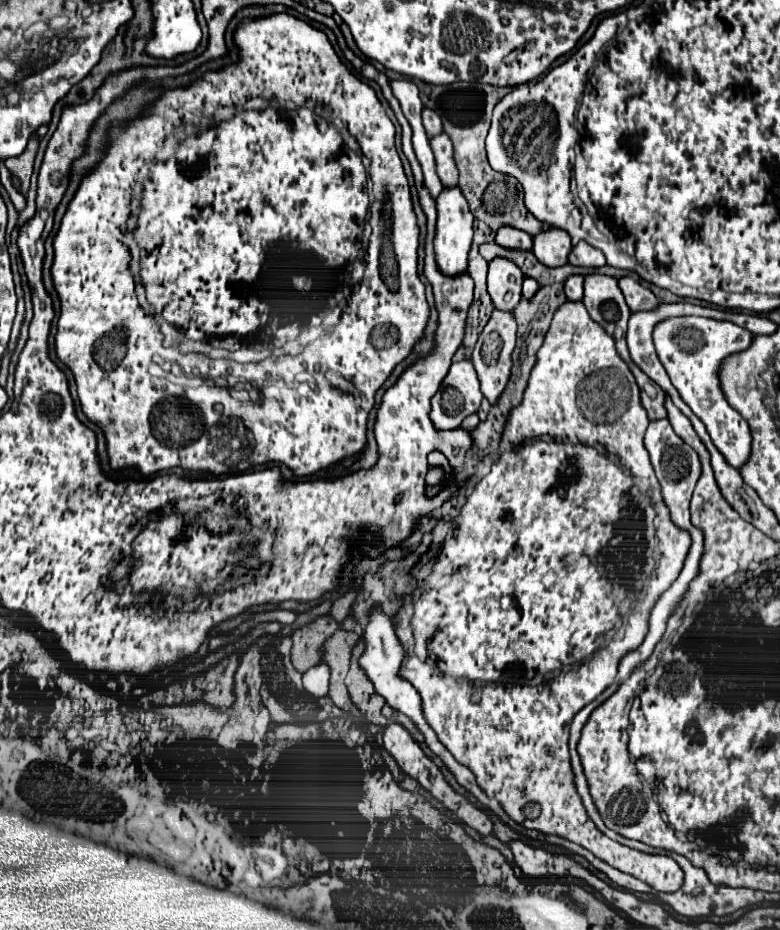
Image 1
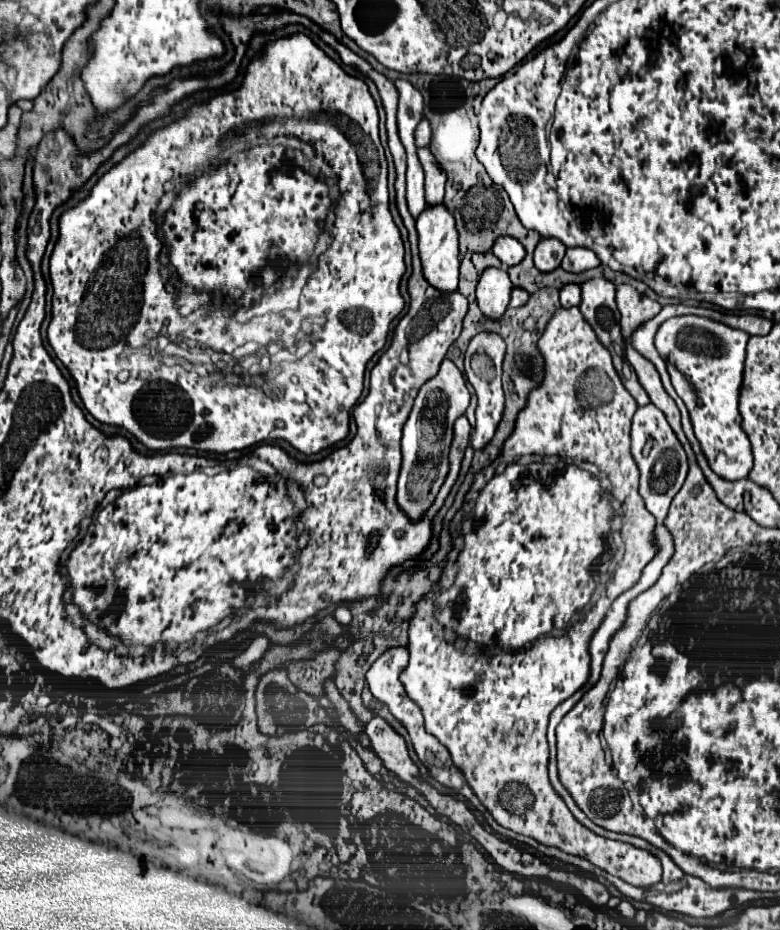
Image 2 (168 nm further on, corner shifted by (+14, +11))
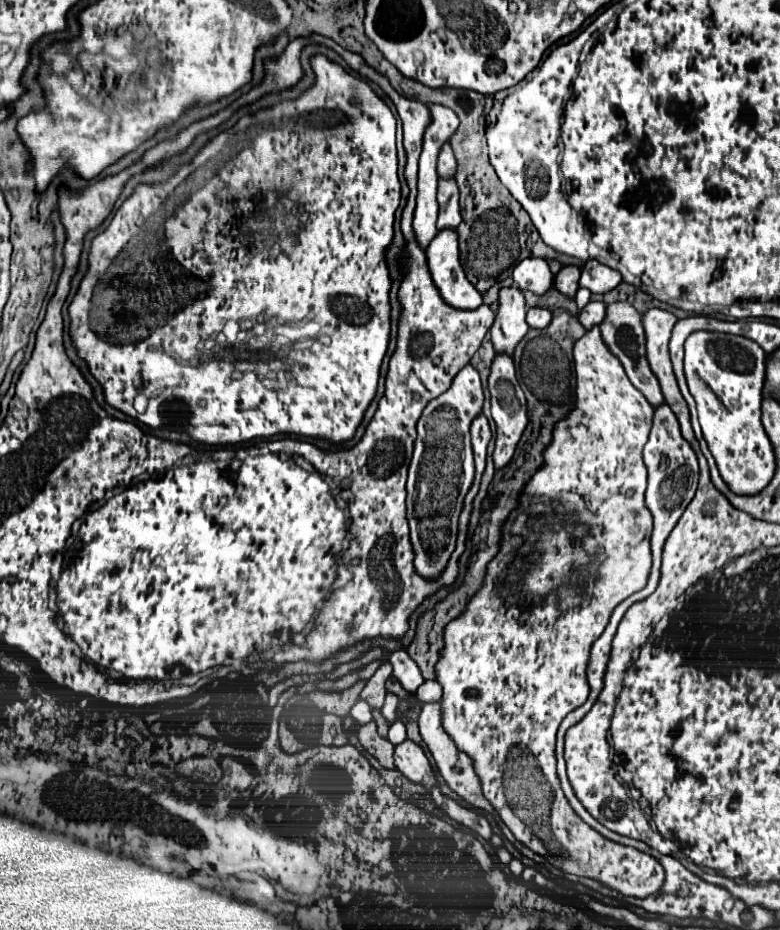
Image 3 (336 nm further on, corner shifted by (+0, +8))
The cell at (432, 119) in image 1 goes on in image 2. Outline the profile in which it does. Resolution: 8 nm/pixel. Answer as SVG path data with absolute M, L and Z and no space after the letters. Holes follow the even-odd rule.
M422 118L416 128L416 146L428 146L428 142L430 142L430 122Z

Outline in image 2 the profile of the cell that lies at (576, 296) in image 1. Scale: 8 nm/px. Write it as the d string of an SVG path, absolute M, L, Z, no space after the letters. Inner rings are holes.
M566 284L566 286L560 290L560 304L562 304L564 308L578 306L578 304L580 304L580 286L578 286L578 284Z

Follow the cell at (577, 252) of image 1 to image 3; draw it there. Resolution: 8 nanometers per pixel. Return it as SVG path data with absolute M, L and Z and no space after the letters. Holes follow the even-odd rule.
M588 261L582 269L582 277L580 277L580 287L592 291L592 293L598 293L598 295L604 295L608 291L612 291L614 287L620 285L620 275L618 271L598 263L598 261Z

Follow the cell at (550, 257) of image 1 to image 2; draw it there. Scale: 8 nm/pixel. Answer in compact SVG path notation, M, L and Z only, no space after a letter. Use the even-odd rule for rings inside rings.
M542 238L534 248L534 264L542 272L550 272L560 266L566 246L554 238Z

